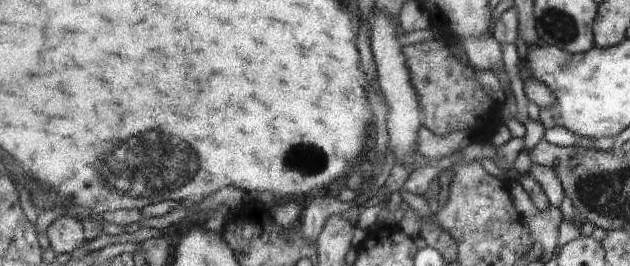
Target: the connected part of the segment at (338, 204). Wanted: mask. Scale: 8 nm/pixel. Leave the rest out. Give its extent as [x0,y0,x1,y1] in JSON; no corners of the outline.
[301,196,349,241]

